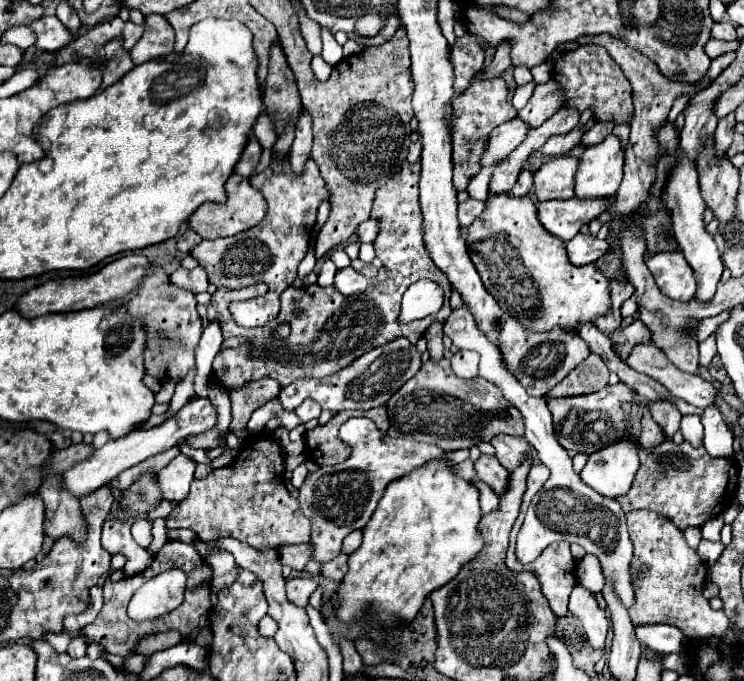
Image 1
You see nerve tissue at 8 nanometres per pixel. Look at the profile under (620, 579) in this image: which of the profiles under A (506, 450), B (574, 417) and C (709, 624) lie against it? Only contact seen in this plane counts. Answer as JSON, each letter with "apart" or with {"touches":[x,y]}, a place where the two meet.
{"A":{"touches":[530,445]},"B":{"touches":[553,426]},"C":{"touches":[630,560]}}

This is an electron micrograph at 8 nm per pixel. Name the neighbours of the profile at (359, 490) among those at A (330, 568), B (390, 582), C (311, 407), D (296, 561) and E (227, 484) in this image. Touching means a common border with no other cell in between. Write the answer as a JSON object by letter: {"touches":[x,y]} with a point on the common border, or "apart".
{"A":{"touches":[331,559]},"B":{"touches":[397,478]},"C":"apart","D":{"touches":[312,549]},"E":{"touches":[306,517]}}

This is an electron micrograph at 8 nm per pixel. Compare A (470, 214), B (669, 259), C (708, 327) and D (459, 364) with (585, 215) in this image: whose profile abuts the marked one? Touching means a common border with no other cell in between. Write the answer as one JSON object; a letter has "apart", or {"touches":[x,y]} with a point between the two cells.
{"A":"apart","B":"apart","C":"apart","D":"apart"}

